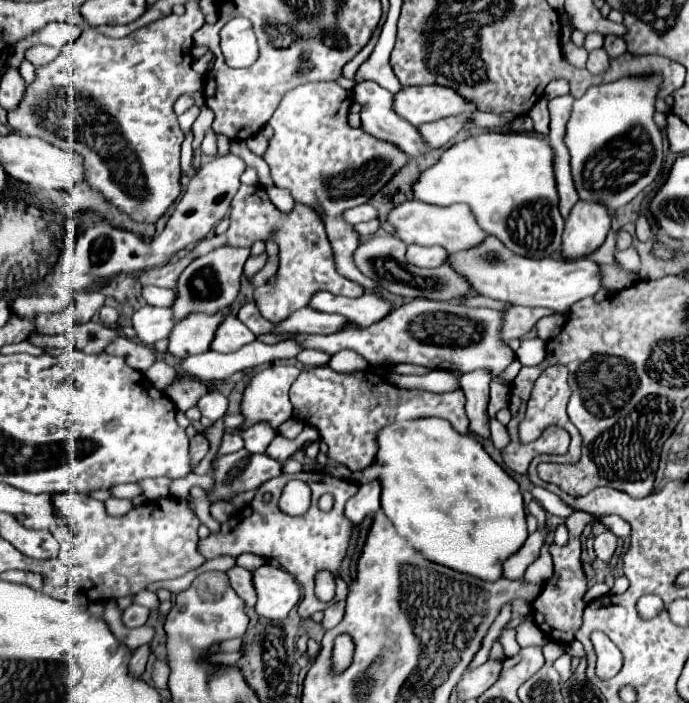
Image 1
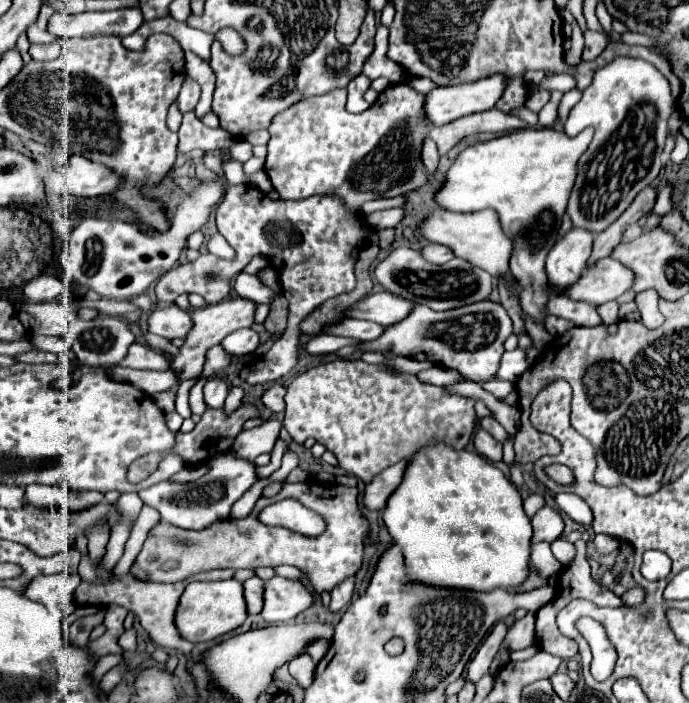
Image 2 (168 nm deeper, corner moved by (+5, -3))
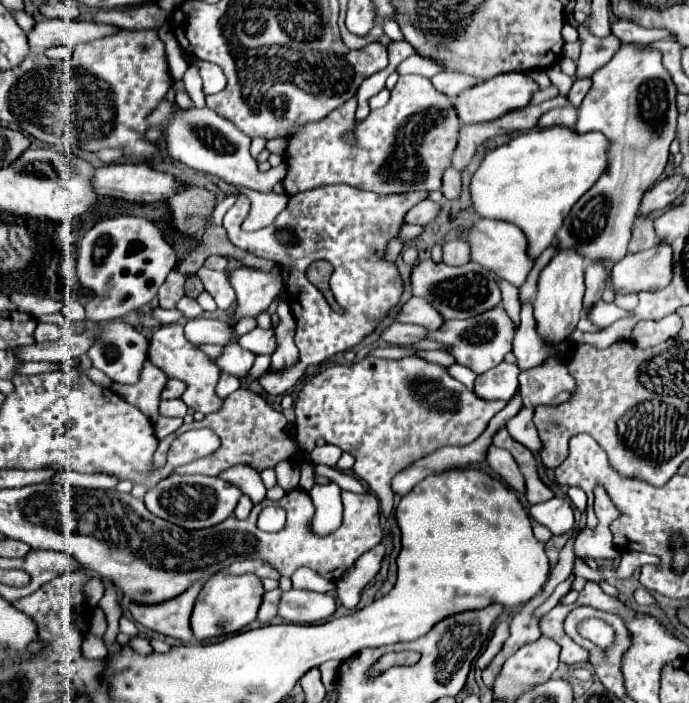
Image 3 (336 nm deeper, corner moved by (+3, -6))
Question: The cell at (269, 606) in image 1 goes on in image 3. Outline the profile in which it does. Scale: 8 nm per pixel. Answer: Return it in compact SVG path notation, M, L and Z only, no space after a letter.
M289 589L281 595L277 615L289 623L319 623L335 611L335 597L327 593Z

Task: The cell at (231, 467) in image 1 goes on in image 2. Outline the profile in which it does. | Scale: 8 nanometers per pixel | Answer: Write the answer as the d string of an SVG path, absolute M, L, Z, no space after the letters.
M233 452L217 454L207 464L209 464L209 472L203 478L199 478L197 482L187 482L187 484L169 482L169 480L159 482L147 490L141 490L139 492L141 500L147 506L155 508L161 514L163 522L181 526L181 528L199 530L199 528L205 528L207 524L229 518L233 502L239 500L243 496L243 492L247 492L251 488L251 484L257 480L255 466L251 462L235 456Z

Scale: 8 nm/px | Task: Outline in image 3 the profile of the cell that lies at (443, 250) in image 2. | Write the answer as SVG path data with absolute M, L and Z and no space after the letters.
M463 239L449 241L443 245L443 261L447 265L461 265L469 261L469 245Z

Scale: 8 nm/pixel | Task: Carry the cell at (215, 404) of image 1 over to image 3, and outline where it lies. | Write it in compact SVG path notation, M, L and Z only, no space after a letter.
M223 373L223 375L221 375L221 379L219 379L219 383L217 383L217 387L215 387L217 397L219 397L219 399L225 399L225 397L227 397L227 395L231 395L233 391L237 391L237 389L239 389L239 385L241 385L241 381L239 381L237 377Z

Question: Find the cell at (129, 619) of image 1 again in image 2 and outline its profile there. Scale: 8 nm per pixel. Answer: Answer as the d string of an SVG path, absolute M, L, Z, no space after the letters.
M125 630L121 636L119 636L119 646L125 650L125 652L135 652L137 650L137 640L135 640L135 630Z

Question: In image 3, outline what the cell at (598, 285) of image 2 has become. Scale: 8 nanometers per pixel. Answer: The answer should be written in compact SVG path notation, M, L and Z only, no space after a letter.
M659 243L641 253L627 253L611 269L611 285L617 295L657 291L671 279L671 247Z

